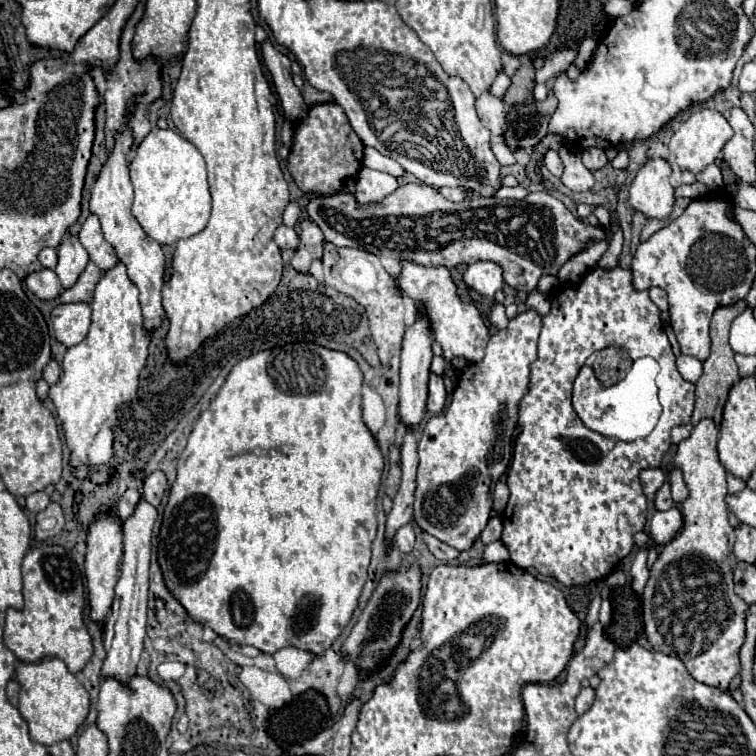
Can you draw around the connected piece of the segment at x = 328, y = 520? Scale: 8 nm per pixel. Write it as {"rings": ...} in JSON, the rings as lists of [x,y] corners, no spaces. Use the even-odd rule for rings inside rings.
{"rings":[[[314,343],[284,345],[278,349],[266,349],[238,361],[226,383],[220,387],[216,399],[196,421],[188,445],[178,459],[178,477],[170,487],[170,499],[164,509],[164,519],[158,535],[158,565],[164,575],[164,583],[172,597],[188,609],[188,615],[210,627],[216,635],[224,637],[232,645],[252,645],[262,653],[276,653],[282,647],[296,647],[320,657],[340,637],[350,623],[358,605],[358,597],[366,583],[366,571],[370,563],[370,547],[376,537],[376,495],[382,479],[382,453],[374,435],[362,421],[360,411],[362,371],[354,359],[346,353],[330,351]]]}

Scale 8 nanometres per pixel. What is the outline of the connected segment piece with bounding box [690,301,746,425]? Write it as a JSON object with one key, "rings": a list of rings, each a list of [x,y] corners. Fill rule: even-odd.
{"rings":[[[738,301],[732,307],[720,307],[710,323],[710,339],[712,339],[712,349],[710,349],[710,357],[704,361],[704,373],[696,383],[696,405],[694,405],[694,413],[692,413],[692,425],[696,425],[702,419],[712,419],[716,425],[720,425],[722,419],[722,409],[728,397],[728,389],[740,379],[738,375],[738,367],[734,363],[734,351],[728,345],[728,329],[732,319],[742,313],[746,309],[746,301]]]}

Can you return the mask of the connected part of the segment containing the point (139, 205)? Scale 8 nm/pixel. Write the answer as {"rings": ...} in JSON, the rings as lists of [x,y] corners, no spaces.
{"rings":[[[172,129],[148,133],[130,163],[134,185],[132,215],[160,245],[172,245],[200,233],[210,219],[210,193],[206,165],[200,151]]]}

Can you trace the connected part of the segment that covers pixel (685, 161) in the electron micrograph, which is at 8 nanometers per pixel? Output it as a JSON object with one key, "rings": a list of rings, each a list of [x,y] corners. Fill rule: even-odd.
{"rings":[[[702,109],[702,111],[696,111],[692,113],[678,129],[676,133],[672,135],[672,141],[670,141],[670,153],[674,155],[676,163],[680,169],[688,169],[692,173],[698,173],[702,171],[706,165],[714,163],[714,159],[720,155],[724,143],[732,137],[732,127],[730,123],[726,121],[726,117],[720,113],[720,111],[714,111],[714,109]]]}

